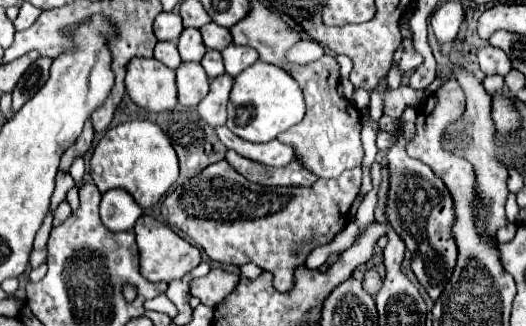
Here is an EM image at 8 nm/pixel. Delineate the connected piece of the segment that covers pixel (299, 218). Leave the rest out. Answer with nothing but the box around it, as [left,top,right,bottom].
[162,161,362,291]

